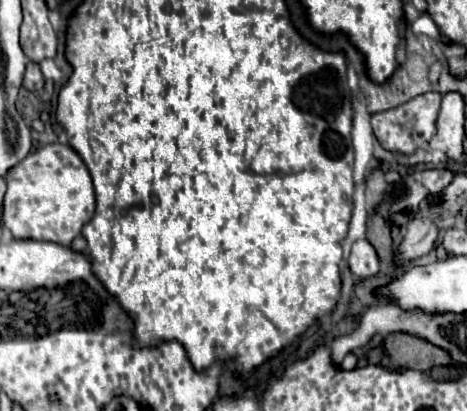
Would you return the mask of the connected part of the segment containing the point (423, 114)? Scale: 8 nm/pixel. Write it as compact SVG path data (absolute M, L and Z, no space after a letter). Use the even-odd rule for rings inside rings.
M428 92L428 94L408 100L408 104L402 104L394 110L372 114L370 124L372 124L372 130L376 130L378 142L390 152L414 154L418 148L426 146L432 140L436 132L436 118L440 112L440 102L442 102L442 96L438 92Z

